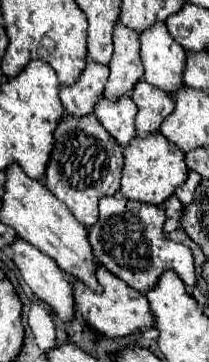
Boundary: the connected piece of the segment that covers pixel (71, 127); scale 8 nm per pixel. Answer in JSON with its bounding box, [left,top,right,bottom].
[45,114,123,226]

